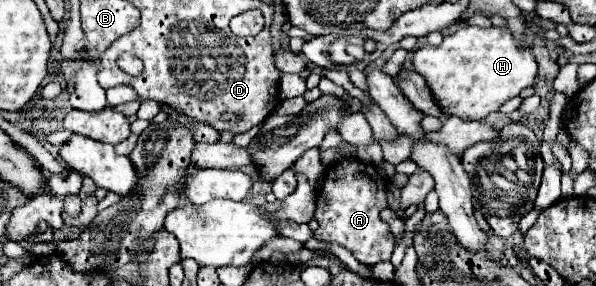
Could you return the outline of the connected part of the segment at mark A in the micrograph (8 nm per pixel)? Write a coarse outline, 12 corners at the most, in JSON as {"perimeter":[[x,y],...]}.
{"perimeter":[[356,157],[328,169],[314,237],[390,261],[388,179]]}

